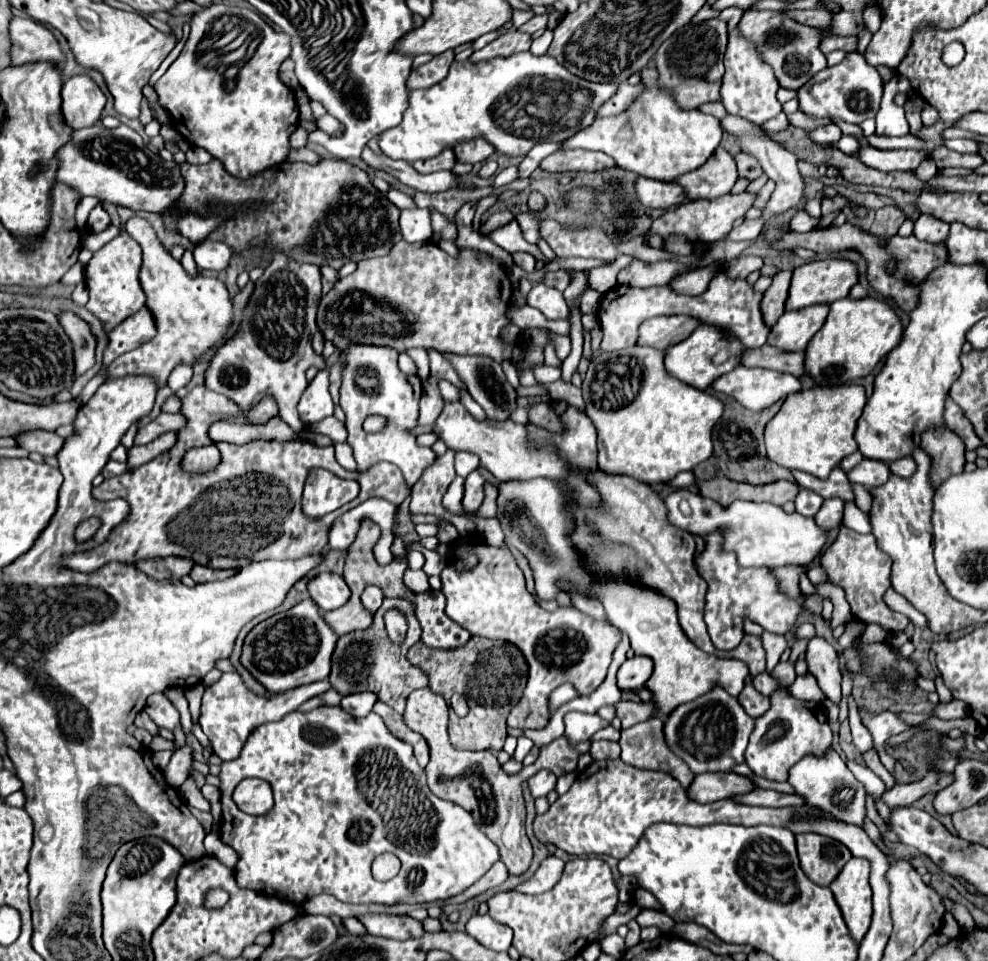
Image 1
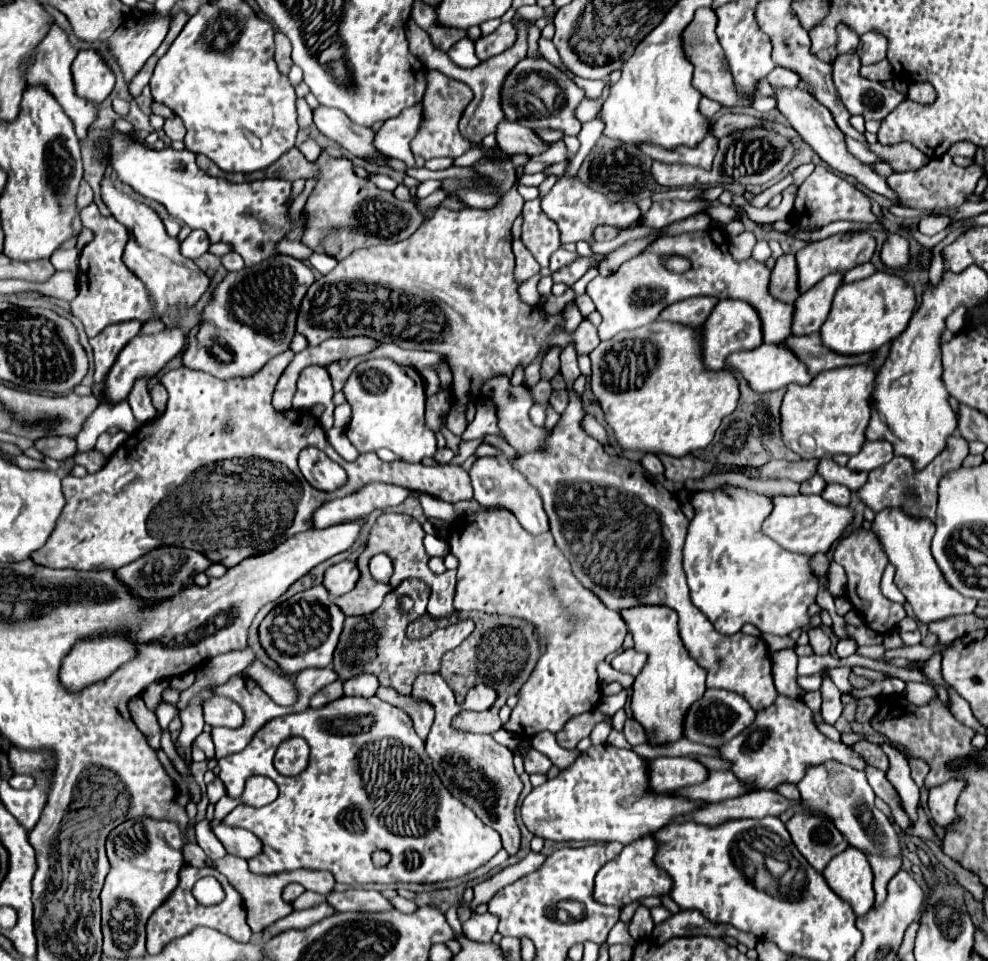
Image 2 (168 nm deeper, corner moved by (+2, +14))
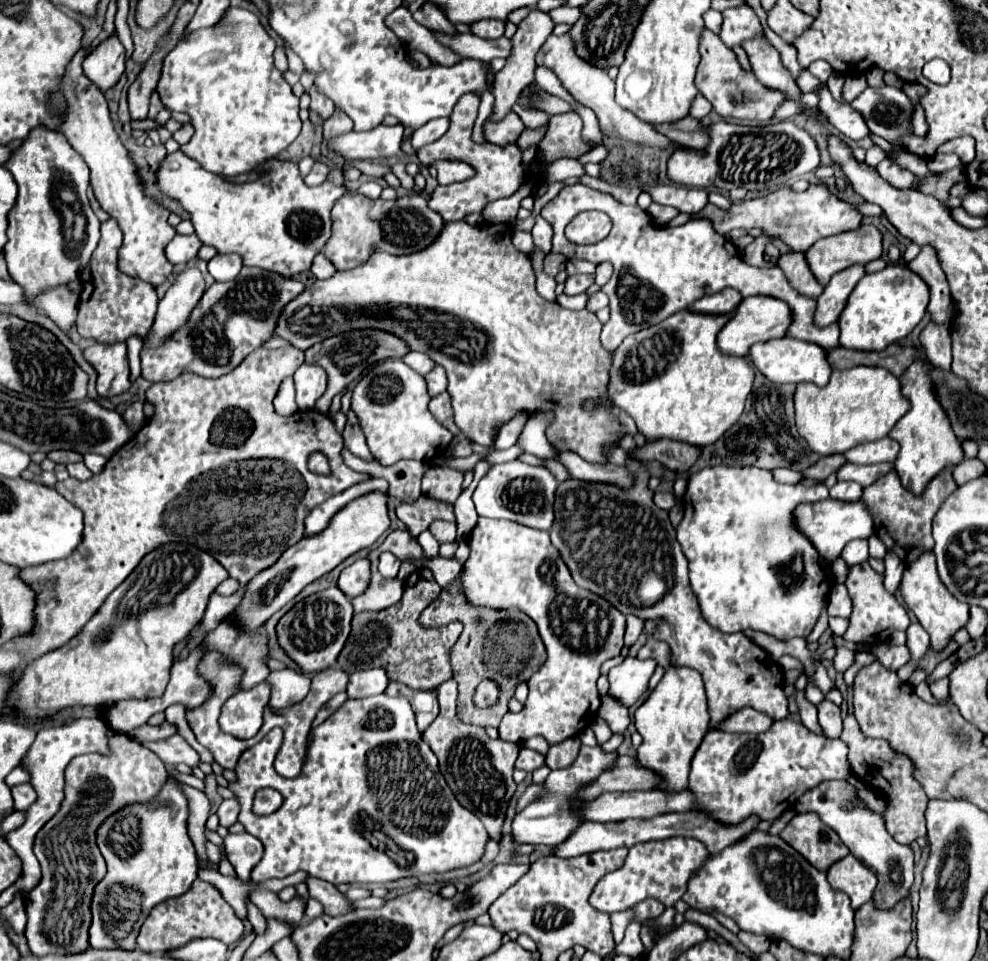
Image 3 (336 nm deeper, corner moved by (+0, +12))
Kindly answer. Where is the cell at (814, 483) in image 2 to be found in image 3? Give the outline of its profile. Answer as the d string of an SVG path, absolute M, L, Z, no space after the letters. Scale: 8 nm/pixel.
M711 466L689 478L683 496L685 520L677 526L677 540L689 560L691 588L699 600L701 614L713 628L721 632L743 632L751 628L779 640L811 634L821 614L823 600L833 586L833 576L829 562L821 558L813 544L795 530L793 514L797 504L825 500L827 496L829 492L823 482L807 488L791 484L783 488L783 500L791 508L780 508L780 483L773 479L769 470L755 466Z

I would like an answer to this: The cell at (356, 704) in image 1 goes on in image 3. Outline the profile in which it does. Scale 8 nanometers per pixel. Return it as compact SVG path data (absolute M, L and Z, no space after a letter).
M373 668L373 670L359 670L349 676L349 686L347 694L349 698L367 698L367 696L377 696L383 694L385 686L389 684L389 678L383 668Z

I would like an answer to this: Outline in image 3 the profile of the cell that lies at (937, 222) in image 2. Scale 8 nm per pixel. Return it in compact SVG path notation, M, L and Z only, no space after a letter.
M923 246L921 252L917 254L917 258L907 264L907 268L913 270L915 274L919 274L929 286L931 318L939 324L947 322L947 306L951 302L951 292L949 292L945 272L939 264L939 256L935 256L935 248L933 246Z

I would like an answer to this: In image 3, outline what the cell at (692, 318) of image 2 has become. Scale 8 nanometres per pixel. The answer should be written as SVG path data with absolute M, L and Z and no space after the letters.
M725 288L717 294L699 298L687 310L695 312L695 314L727 314L727 312L733 312L739 302L741 302L741 294L733 288Z

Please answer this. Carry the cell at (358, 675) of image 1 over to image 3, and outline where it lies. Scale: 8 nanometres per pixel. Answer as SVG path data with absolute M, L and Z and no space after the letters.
M419 568L407 578L407 586L403 592L403 600L381 610L381 612L361 612L353 616L351 634L337 658L341 670L353 674L355 670L371 670L383 668L387 670L389 680L403 682L413 690L433 690L441 682L451 678L449 652L455 646L463 624L451 622L443 628L421 628L417 618L439 596L441 588L435 582L431 570Z

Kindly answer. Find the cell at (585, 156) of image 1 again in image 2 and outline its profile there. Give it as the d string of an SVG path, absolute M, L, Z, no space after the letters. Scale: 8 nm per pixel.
M503 120L497 126L497 146L509 156L517 152L529 152L531 156L535 156L549 148L549 144L543 144L533 130L509 120Z

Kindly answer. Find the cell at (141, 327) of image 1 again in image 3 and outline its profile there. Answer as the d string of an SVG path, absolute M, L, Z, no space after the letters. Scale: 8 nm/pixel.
M101 342L85 348L85 358L97 370L97 392L103 398L117 396L125 392L131 384L129 380L129 362L127 362L127 344L117 342L115 346L103 346Z

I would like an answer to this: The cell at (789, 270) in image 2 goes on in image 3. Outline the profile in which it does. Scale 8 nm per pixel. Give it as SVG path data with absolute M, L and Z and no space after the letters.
M787 252L779 258L777 266L785 272L787 280L791 282L791 288L799 290L801 294L809 296L809 298L817 298L823 292L823 286L817 284L817 280L813 278L807 260L801 252Z

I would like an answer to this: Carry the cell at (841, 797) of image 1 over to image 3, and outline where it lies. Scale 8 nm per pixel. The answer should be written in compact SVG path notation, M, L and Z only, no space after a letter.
M835 780L823 782L815 786L815 790L803 794L803 798L799 798L799 802L795 804L795 810L819 814L819 818L839 834L849 852L877 874L879 880L875 890L877 908L891 908L895 902L909 894L909 888L913 884L913 850L909 846L901 846L899 842L895 842L895 838L887 834L883 816L869 810L867 806L857 804L857 800L859 796L855 786L851 786L847 780Z

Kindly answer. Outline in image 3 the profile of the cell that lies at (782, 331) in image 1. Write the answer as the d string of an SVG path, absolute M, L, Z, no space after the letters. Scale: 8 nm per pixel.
M851 266L851 270L843 270L843 274L835 274L835 278L831 278L823 294L817 298L815 326L827 326L837 322L851 290L863 276L865 276L863 266Z

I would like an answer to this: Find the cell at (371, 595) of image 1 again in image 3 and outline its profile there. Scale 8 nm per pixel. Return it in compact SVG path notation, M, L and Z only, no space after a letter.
M383 552L379 558L379 572L383 574L383 578L397 578L401 560L395 558L391 552Z

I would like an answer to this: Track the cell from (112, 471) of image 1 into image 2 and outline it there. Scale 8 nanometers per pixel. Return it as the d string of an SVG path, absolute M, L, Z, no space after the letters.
M93 450L93 452L87 452L87 454L75 454L73 462L77 466L83 466L87 470L87 474L95 474L97 470L101 470L107 462L107 456L103 456L101 452Z

